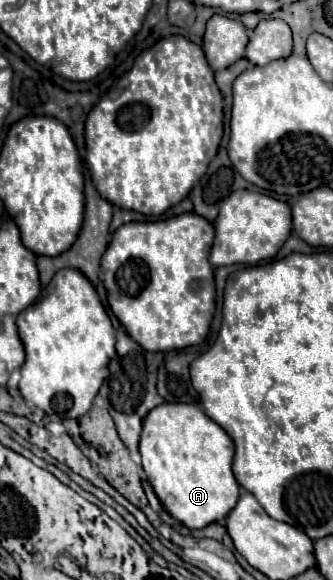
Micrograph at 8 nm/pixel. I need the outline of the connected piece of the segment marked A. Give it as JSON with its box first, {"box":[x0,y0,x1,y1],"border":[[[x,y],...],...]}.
{"box":[142,404,240,528],"border":[[[160,404],[142,424],[142,468],[162,506],[188,528],[224,520],[236,506],[240,486],[232,474],[234,442],[196,404]]]}

